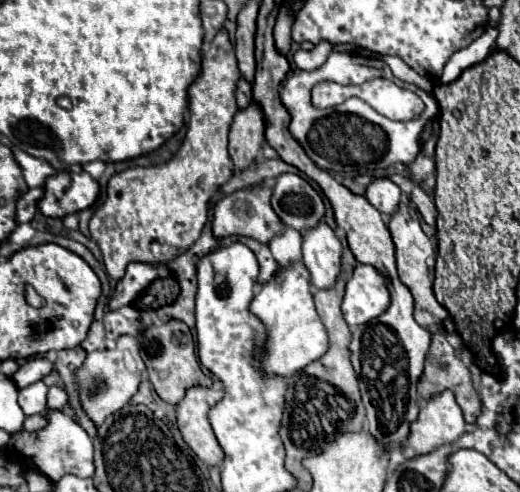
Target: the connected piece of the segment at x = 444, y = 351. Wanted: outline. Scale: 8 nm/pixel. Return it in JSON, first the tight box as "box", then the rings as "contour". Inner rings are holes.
{"box":[418,331,482,423],"contour":[[[436,331],[432,335],[432,343],[430,343],[430,349],[428,349],[428,355],[426,355],[426,365],[424,365],[424,373],[422,373],[422,379],[418,383],[418,393],[420,397],[426,401],[426,399],[432,399],[434,395],[438,395],[438,391],[444,391],[444,389],[450,389],[456,397],[456,403],[460,405],[462,413],[464,413],[464,419],[466,423],[474,423],[476,417],[480,415],[482,411],[482,401],[474,389],[474,383],[472,383],[472,375],[468,371],[468,367],[456,357],[456,351],[450,347],[450,343],[446,341],[444,333]]]}

